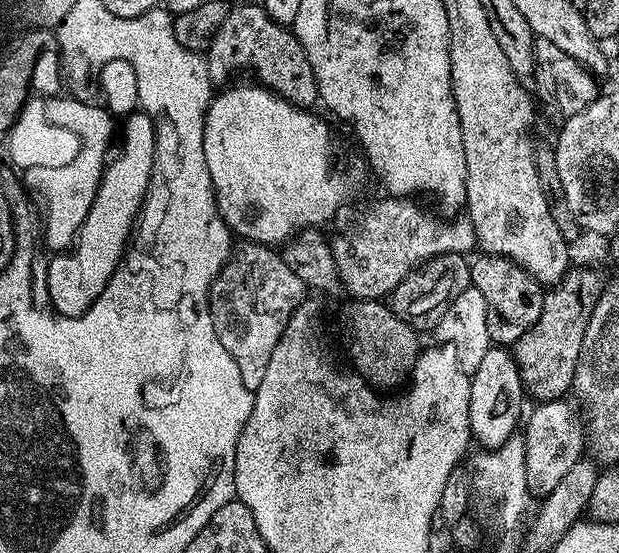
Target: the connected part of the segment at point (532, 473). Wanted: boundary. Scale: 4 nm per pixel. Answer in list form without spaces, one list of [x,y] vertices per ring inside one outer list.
[[[565,398],[539,402],[535,406],[538,408],[525,416],[521,437],[524,441],[524,477],[531,496],[545,497],[552,493],[552,489],[556,489],[556,485],[560,485],[562,478],[567,475],[568,469],[572,469],[572,465],[583,458],[587,444],[584,419],[573,402],[566,402]]]

